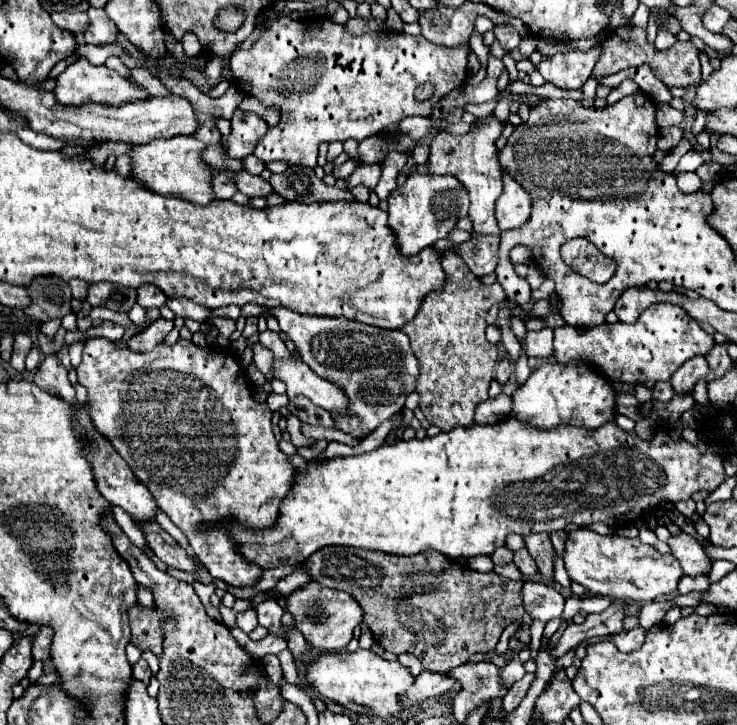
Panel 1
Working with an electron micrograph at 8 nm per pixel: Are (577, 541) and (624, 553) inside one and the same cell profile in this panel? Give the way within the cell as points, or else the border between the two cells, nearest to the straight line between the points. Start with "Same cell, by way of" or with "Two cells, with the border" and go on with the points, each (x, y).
Same cell, by way of (603, 541)

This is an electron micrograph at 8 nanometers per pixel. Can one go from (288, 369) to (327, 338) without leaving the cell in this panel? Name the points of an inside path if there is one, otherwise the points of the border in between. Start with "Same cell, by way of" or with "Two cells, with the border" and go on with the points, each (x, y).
Two cells, with the border (298, 358), (303, 363), (306, 363), (319, 377), (343, 389), (344, 394), (348, 396), (349, 411)

